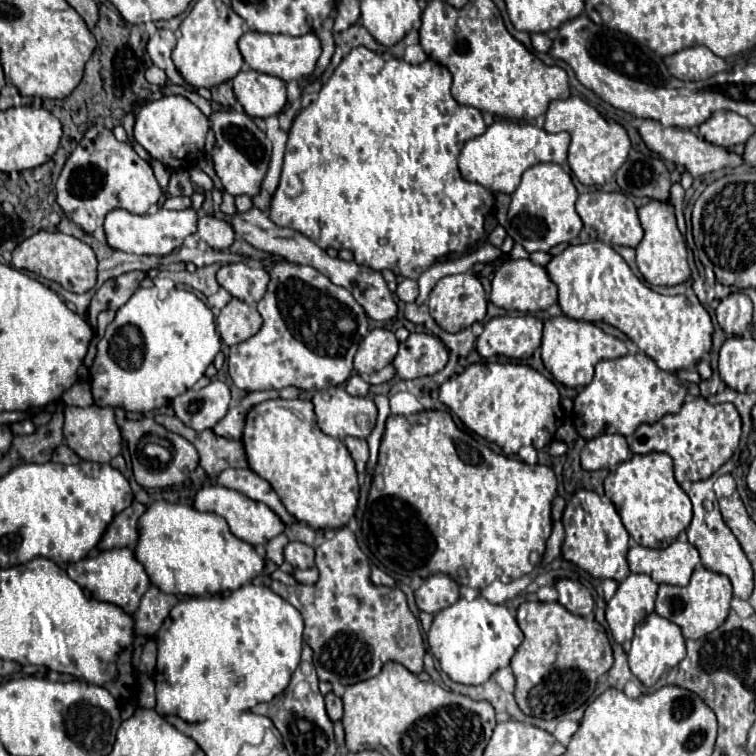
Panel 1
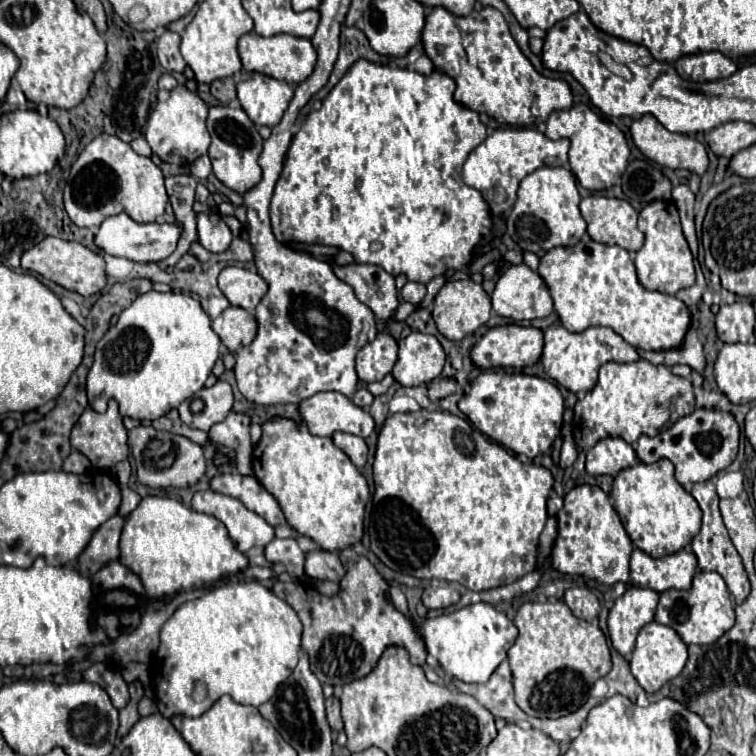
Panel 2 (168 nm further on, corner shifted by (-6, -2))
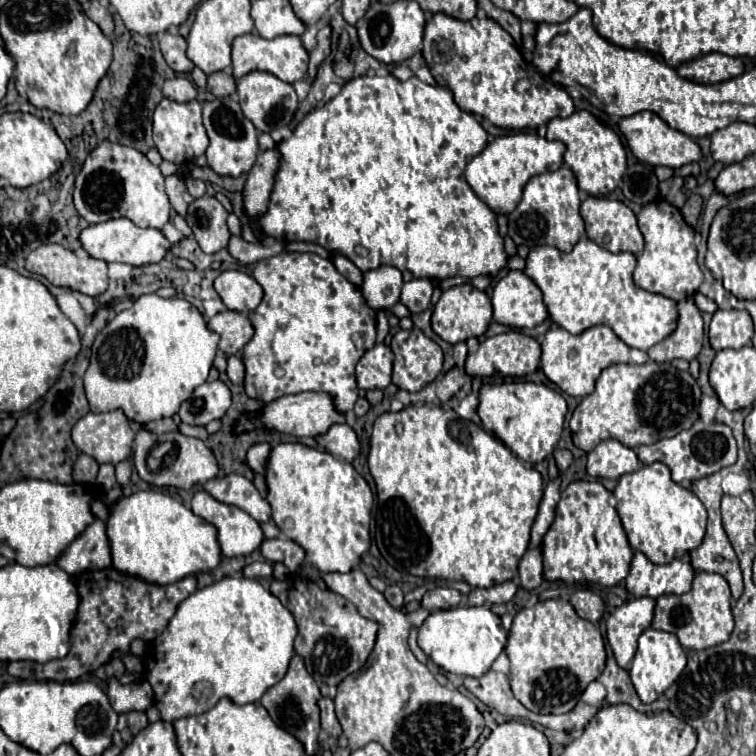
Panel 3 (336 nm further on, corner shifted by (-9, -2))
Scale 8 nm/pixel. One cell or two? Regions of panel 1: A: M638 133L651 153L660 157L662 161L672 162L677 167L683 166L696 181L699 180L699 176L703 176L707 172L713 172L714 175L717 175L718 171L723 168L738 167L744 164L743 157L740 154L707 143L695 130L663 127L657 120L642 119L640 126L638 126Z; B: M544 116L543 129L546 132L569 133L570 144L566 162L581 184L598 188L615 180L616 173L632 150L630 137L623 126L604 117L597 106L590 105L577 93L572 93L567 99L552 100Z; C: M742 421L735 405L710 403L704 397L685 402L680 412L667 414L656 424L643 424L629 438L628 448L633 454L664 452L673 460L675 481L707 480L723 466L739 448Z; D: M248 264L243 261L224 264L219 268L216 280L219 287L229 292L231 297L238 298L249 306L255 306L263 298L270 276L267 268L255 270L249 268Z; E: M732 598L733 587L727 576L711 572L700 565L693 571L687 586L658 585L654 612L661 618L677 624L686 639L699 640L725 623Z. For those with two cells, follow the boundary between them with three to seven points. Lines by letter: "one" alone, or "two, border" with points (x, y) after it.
A: one
B: one
C: one
D: one
E: one

